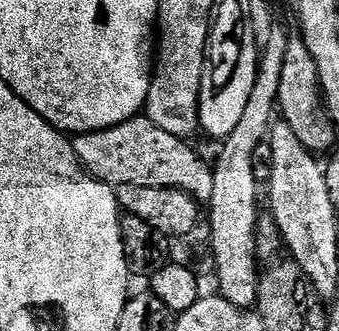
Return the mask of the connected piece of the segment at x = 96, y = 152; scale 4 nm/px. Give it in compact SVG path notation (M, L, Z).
M140 115L121 123L117 127L102 129L96 133L85 133L76 136L73 141L75 154L79 157L79 164L99 181L118 187L132 185L133 187L165 187L166 189L180 189L195 198L200 203L211 200L211 188L215 174L212 166L207 165L190 149L188 142L177 135L169 135L169 131L161 131L157 123L153 123L145 115Z

